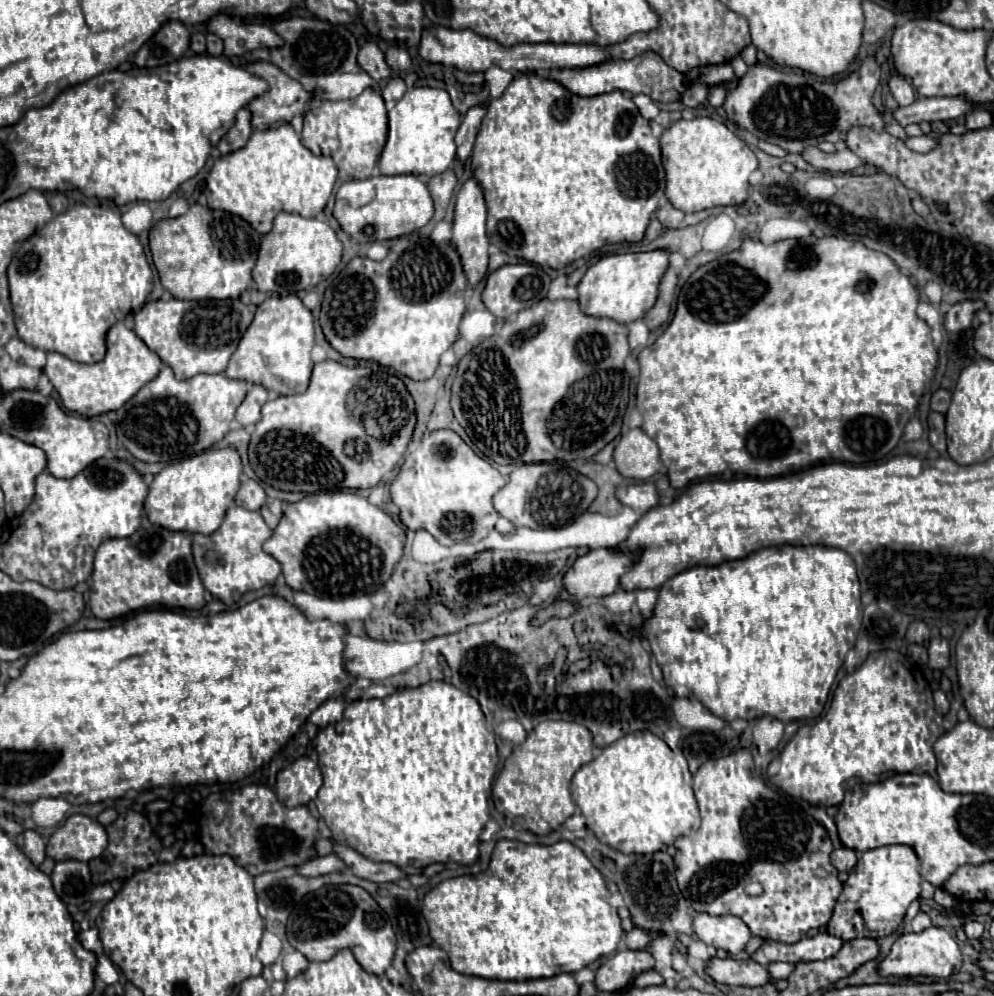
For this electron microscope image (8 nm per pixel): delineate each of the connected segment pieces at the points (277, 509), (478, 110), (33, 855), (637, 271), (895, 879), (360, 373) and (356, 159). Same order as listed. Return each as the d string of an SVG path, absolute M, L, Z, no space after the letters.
M268 500L262 508L260 508L260 514L264 518L264 522L270 526L270 528L276 528L280 518L282 518L282 502L280 500Z
M476 106L476 108L470 108L468 114L464 116L458 132L456 132L456 146L458 146L458 160L466 164L466 160L470 158L472 154L472 148L474 148L474 142L476 142L476 136L478 136L478 130L480 130L480 122L486 114L486 108L484 106Z
M26 830L16 838L16 844L20 846L20 850L32 860L32 864L40 866L42 860L46 858L46 844L42 840L42 836L34 830Z
M664 250L604 256L586 270L584 278L578 284L580 310L586 316L610 318L620 324L634 322L654 306L658 296L658 284L666 268L668 268L668 252Z
M894 844L866 850L844 884L834 914L828 922L828 932L840 936L842 940L878 940L892 934L902 924L910 902L920 896L920 882L920 862L910 846Z
M324 348L324 352L326 362L314 364L312 378L304 394L280 396L274 390L268 390L268 400L264 402L262 418L252 432L248 448L250 466L264 484L276 490L316 494L372 488L382 480L384 474L388 474L400 462L412 438L412 430L416 424L414 400L400 378L388 374L382 368L378 368L376 372L374 368L372 380L372 368L350 368L357 365L357 360L344 358L332 348L332 352L340 356L338 360L334 360L337 362L332 362L328 348Z
M364 90L360 96L352 100L326 100L314 104L304 114L304 130L302 130L302 144L316 156L332 156L338 170L348 172L356 178L368 178L372 176L372 170L376 168L378 156L386 142L386 106L382 100L382 94L378 90Z

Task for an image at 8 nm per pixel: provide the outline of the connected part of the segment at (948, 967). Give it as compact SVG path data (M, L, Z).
M930 926L918 934L910 932L910 934L902 934L890 954L878 964L878 974L882 976L936 976L936 978L948 978L952 974L956 974L964 964L962 958L962 950L956 944L956 940L944 930L944 928L936 928Z

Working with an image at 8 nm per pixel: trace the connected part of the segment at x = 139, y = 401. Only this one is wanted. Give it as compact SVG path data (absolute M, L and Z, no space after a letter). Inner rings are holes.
M162 366L154 380L116 410L116 436L142 462L176 462L196 456L226 436L246 392L246 382L230 380L224 374L196 374L190 380L176 380L172 368Z

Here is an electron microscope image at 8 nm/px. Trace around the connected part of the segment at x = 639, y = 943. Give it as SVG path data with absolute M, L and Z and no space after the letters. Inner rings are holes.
M632 928L628 934L626 934L626 946L630 950L644 950L648 944L652 942L652 938L642 930L642 928Z

